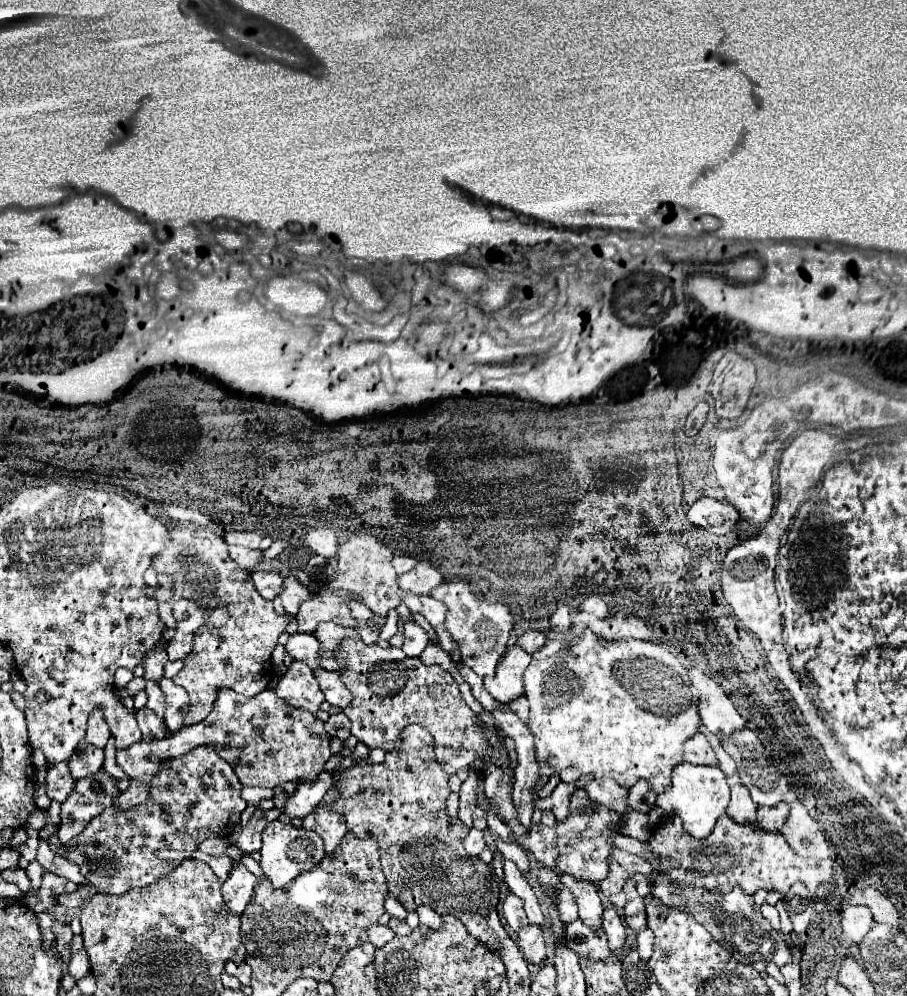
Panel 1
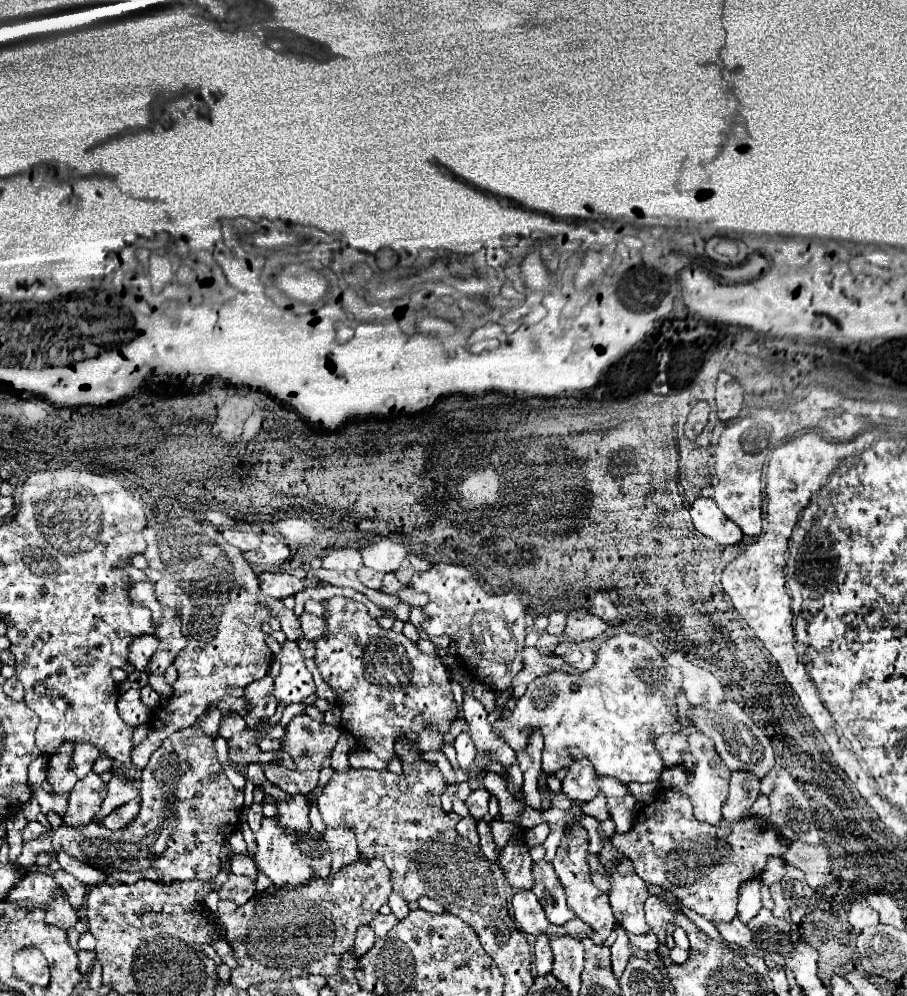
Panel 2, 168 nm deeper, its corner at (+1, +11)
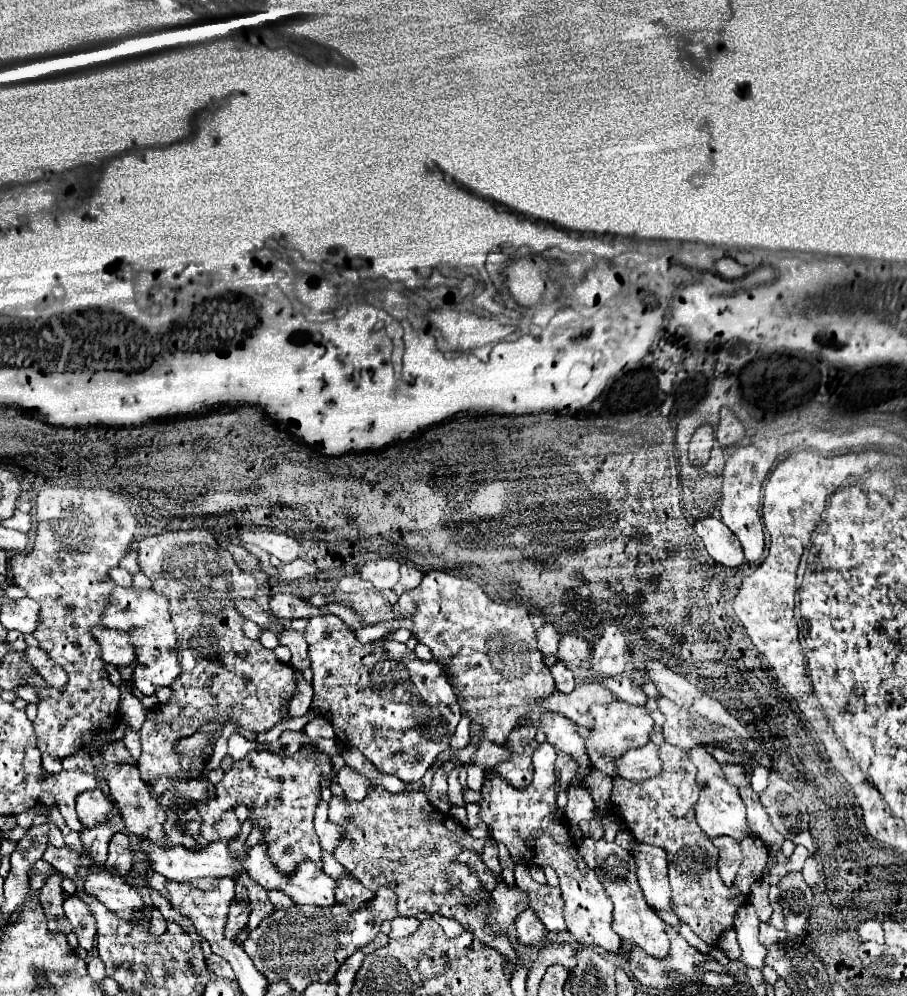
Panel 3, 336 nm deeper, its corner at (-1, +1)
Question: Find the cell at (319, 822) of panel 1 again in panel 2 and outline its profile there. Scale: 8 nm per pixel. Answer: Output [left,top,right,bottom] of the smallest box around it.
[322,826,360,872]

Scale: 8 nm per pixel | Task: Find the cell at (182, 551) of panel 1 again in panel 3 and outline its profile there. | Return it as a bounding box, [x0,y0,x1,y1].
[138,530,296,780]

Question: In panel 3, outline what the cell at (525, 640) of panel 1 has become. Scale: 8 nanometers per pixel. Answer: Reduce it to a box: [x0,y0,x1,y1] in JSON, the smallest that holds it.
[550,662,576,694]

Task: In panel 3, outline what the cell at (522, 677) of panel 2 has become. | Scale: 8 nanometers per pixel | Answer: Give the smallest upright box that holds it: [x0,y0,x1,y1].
[546,682,616,728]

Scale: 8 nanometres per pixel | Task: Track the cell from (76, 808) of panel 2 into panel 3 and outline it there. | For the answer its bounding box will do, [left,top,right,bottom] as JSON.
[76,788,112,828]

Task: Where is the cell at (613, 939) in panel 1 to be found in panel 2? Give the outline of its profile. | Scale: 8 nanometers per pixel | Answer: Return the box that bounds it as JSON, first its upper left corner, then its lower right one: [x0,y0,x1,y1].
[610,922,632,978]

